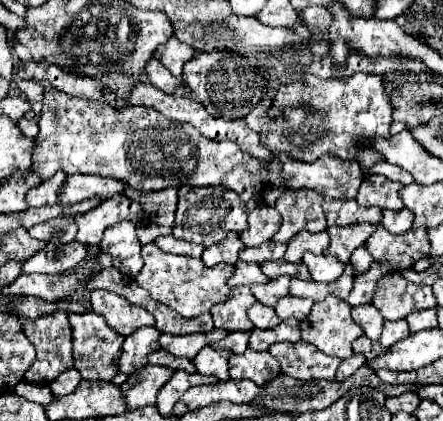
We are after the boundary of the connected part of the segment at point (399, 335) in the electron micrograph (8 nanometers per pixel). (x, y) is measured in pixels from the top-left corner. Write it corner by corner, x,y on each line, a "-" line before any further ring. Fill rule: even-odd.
400,319
400,321
384,321
384,329
382,329
382,335
378,339
380,345
384,347
392,347
396,341
408,337
410,331
408,331
408,323
406,319

